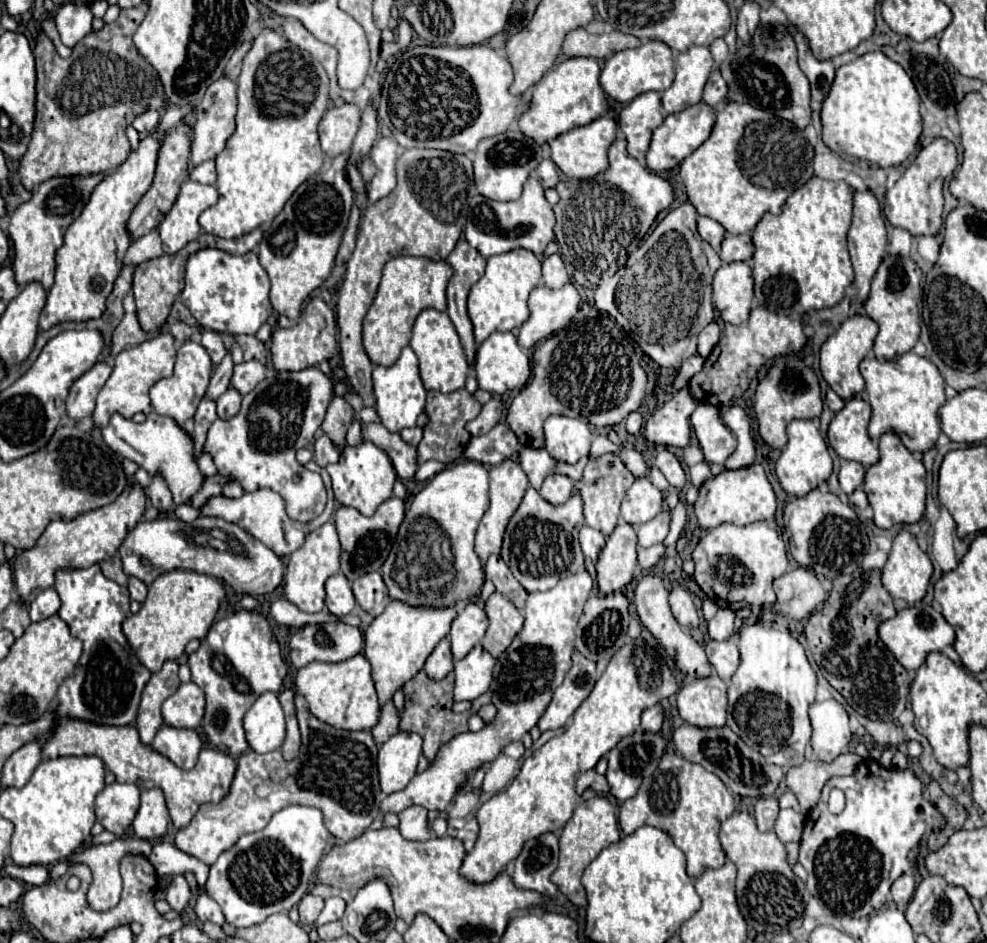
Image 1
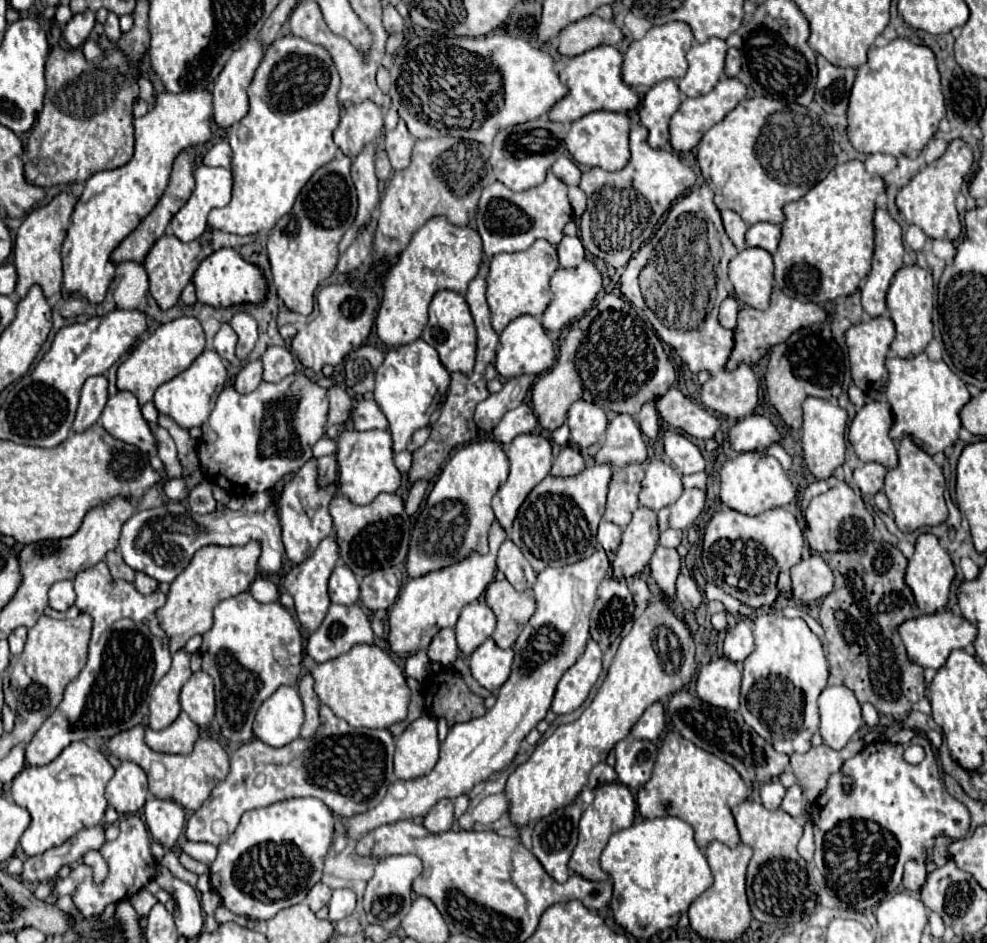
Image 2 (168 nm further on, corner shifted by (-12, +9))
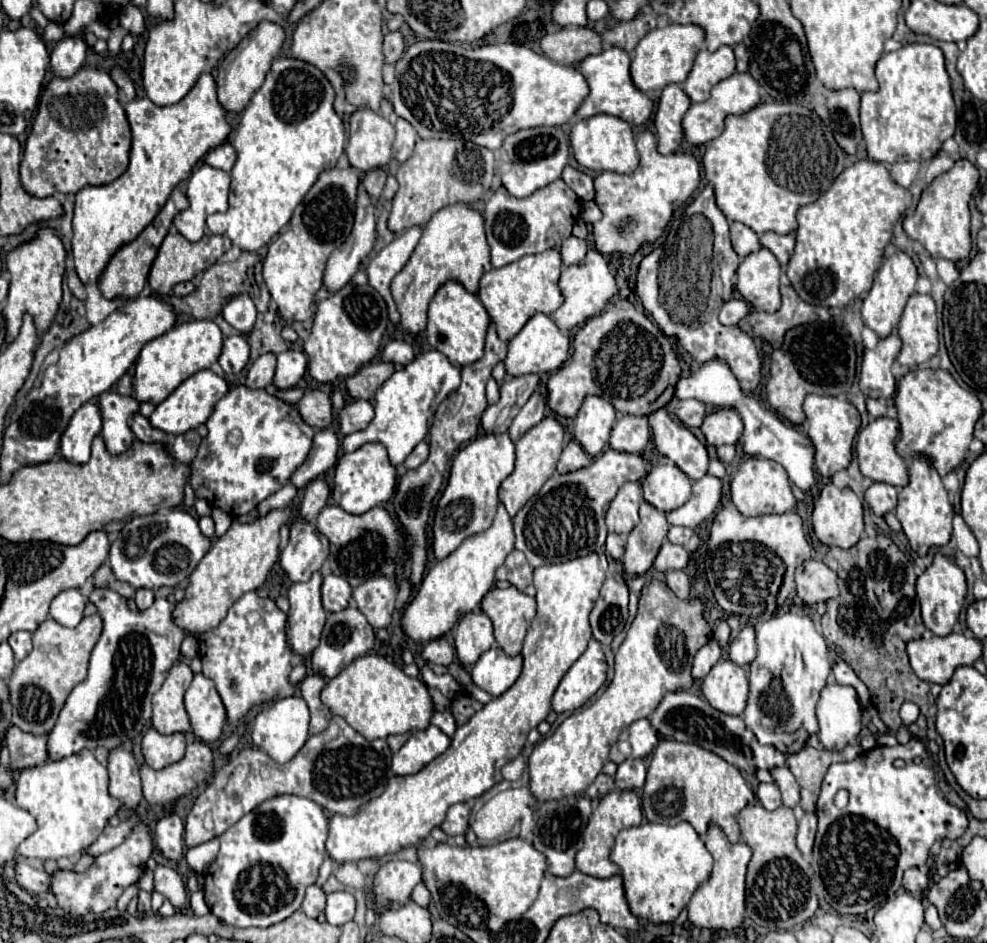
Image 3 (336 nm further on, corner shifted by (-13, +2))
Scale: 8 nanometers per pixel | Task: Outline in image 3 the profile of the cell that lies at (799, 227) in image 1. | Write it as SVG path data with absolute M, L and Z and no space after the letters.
M856 161L854 165L846 167L820 199L798 209L796 249L786 265L786 277L794 287L794 291L798 291L800 299L810 305L830 309L830 307L846 307L846 303L864 295L872 287L874 273L880 267L884 249L892 239L892 227L908 207L910 193L890 179L882 163Z

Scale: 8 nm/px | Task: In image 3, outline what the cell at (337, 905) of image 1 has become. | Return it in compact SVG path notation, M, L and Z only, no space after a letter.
M338 891L338 893L330 893L328 895L328 903L326 903L326 921L330 925L342 927L344 923L352 921L354 917L354 897L346 891Z

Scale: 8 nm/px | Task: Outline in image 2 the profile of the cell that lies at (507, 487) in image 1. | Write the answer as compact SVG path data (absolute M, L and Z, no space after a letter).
M541 432L519 434L509 444L507 454L509 454L509 462L511 462L511 472L509 472L507 482L503 486L499 486L497 494L493 496L493 512L495 512L495 518L501 522L501 526L505 530L511 528L511 524L513 524L513 520L517 516L517 508L523 504L525 496L529 496L529 492L549 474L551 460L553 460L553 444Z

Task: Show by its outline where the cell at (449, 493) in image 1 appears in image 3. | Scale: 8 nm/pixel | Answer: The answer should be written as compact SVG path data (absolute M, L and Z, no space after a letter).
M508 433L500 435L484 435L468 443L452 461L448 485L438 501L438 509L434 515L434 541L432 551L436 561L446 559L452 551L456 551L462 539L470 535L478 535L490 527L496 507L498 507L498 487L500 483L514 471L514 443Z

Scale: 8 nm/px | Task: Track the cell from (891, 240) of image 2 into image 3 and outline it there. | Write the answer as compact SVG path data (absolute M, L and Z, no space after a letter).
M892 249L892 253L884 257L882 267L876 273L874 285L868 291L868 295L864 299L864 305L862 305L862 319L870 329L874 329L878 333L878 337L888 337L892 333L892 329L898 325L904 305L906 305L908 297L914 293L916 277L918 277L916 265L912 263L912 259L906 251Z

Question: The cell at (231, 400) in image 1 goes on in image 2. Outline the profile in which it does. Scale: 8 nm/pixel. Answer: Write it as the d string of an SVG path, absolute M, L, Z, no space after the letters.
M261 358L259 360L253 360L253 362L247 362L237 378L235 378L235 388L237 392L245 394L245 392L253 392L257 388L257 384L261 384L263 380L263 364L261 364Z

